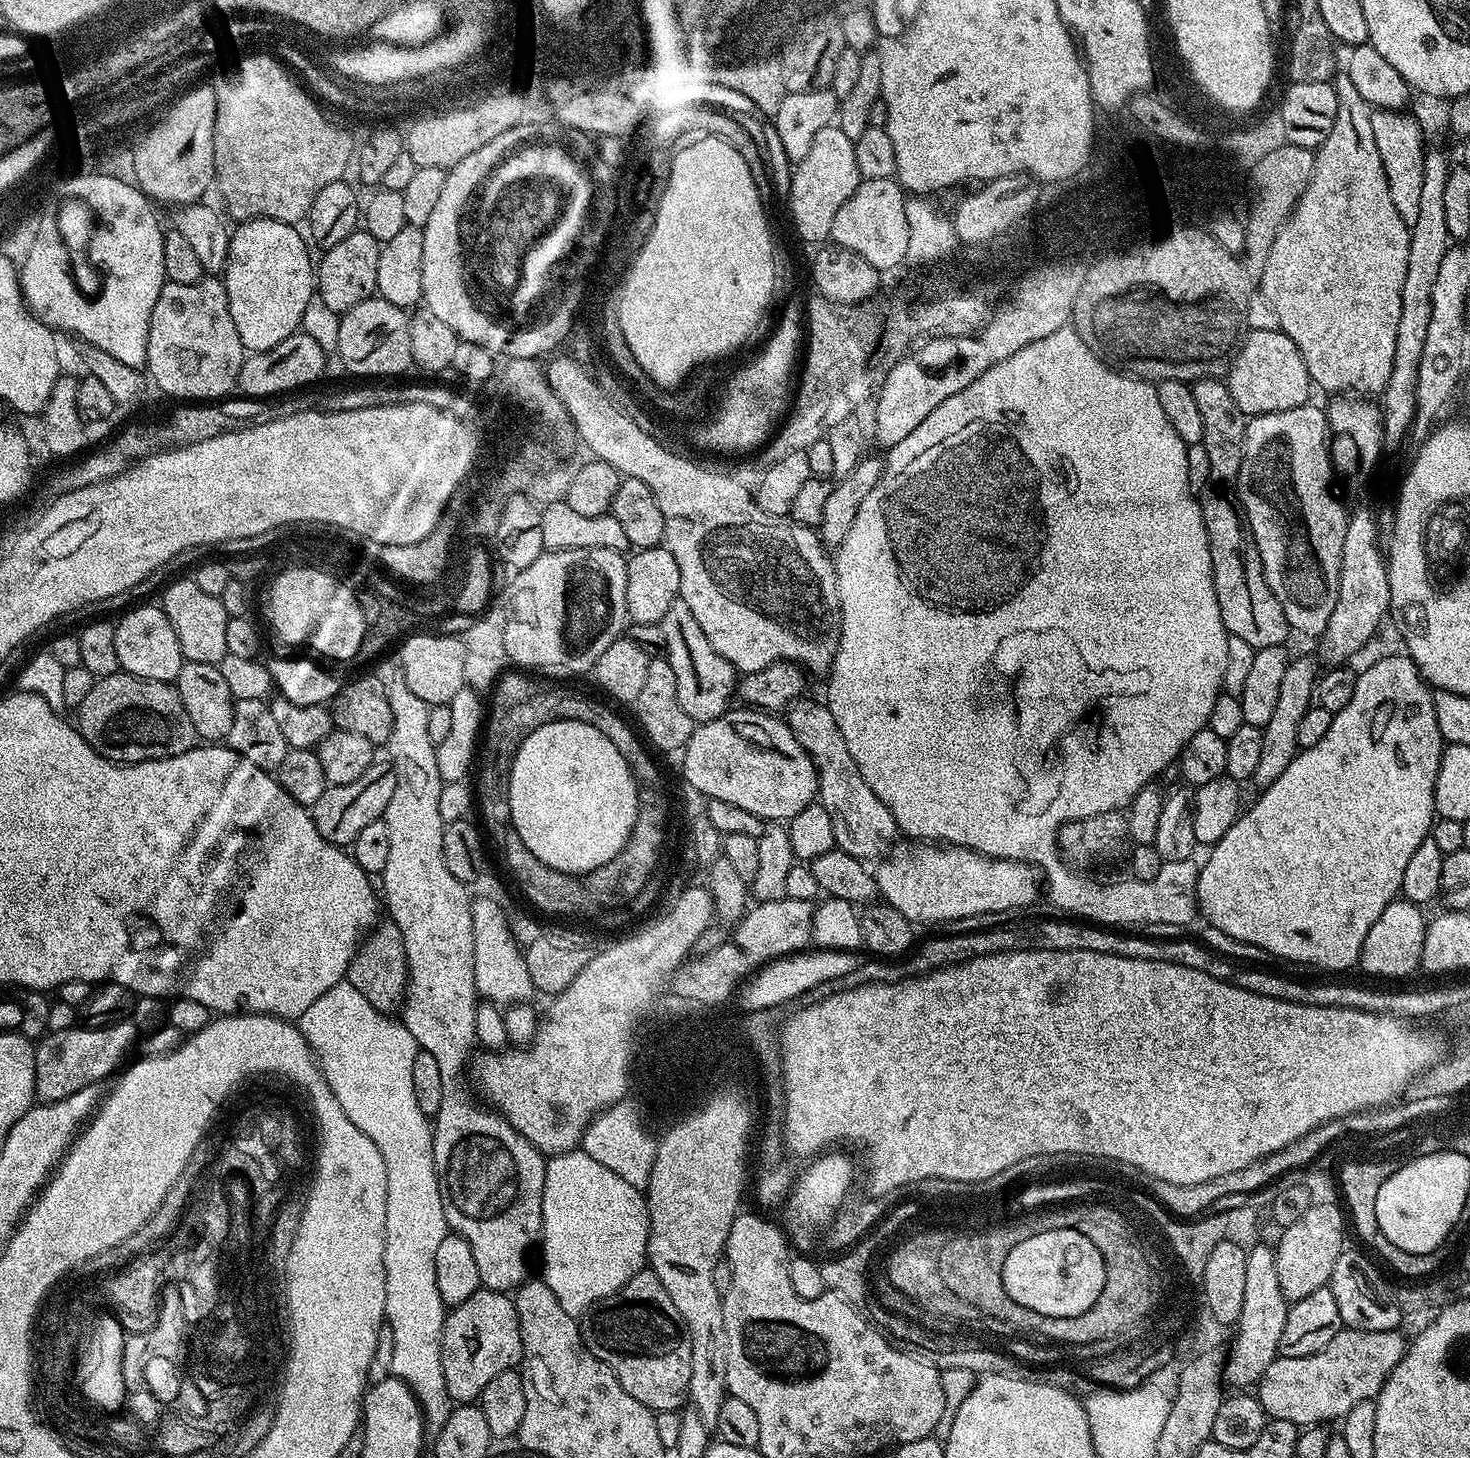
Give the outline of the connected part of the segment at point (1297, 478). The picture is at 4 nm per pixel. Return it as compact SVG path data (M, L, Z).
M1309 402L1301 408L1271 412L1251 417L1244 425L1244 457L1236 483L1236 495L1248 519L1258 554L1262 558L1262 570L1274 598L1286 614L1286 622L1293 633L1319 638L1334 614L1334 602L1338 602L1338 578L1342 570L1342 542L1346 538L1349 513L1332 493L1334 469L1332 455L1328 452L1330 429L1323 407L1315 408Z

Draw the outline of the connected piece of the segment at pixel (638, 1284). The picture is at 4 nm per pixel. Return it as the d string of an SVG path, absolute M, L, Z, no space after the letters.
M651 1270L634 1274L622 1290L599 1300L579 1317L578 1323L590 1354L610 1366L622 1390L626 1390L630 1398L638 1398L642 1406L655 1413L680 1412L685 1407L690 1382L690 1334L686 1330L686 1322L682 1322L682 1314L678 1314L674 1302L670 1302L670 1294L666 1294L666 1286L658 1282Z

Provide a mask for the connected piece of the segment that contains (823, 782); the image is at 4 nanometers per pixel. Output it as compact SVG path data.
M801 698L788 705L786 723L814 762L818 774L818 802L826 806L826 814L830 814L830 822L834 822L836 847L865 862L879 861L897 843L896 820L890 810L882 806L878 794L866 786L866 778L858 774L850 750L846 750L846 738L842 738L842 730L838 730L838 722L834 722L827 703L808 699Z

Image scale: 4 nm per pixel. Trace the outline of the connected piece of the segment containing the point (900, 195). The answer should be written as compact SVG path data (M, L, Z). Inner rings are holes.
M893 178L861 179L858 190L834 214L831 239L879 270L896 268L908 259L910 226L906 222L906 193Z

